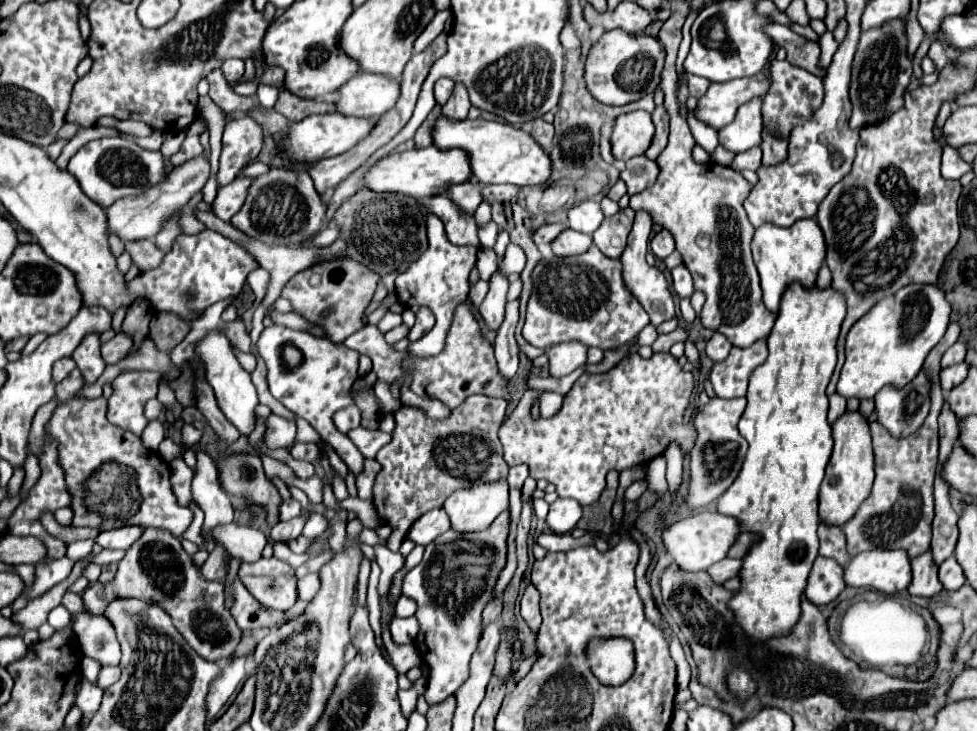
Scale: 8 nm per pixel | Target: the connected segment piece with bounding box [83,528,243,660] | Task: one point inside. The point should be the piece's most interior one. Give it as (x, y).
(157, 569)

